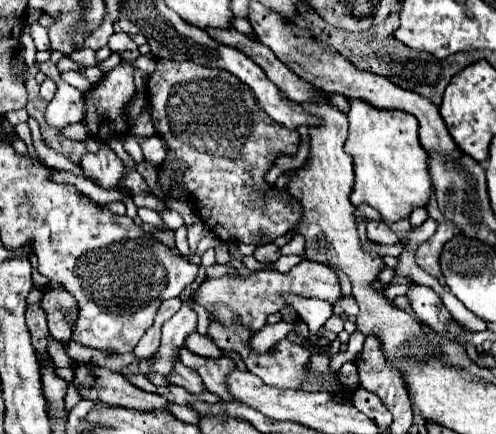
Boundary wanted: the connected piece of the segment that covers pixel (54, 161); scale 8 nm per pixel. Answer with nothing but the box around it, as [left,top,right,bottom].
[27,114,83,177]

